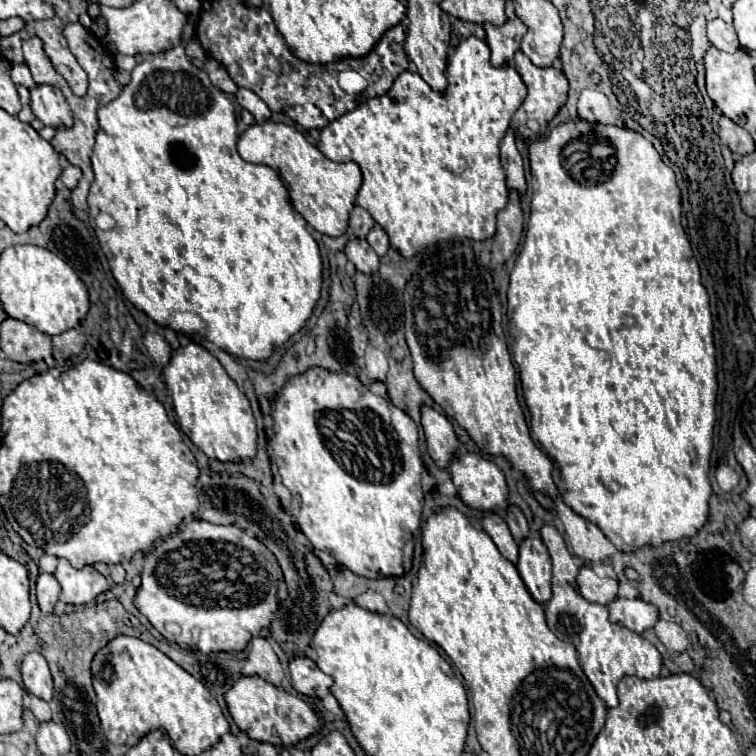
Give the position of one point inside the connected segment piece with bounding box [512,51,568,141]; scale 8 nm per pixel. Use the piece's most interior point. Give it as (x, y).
(547, 89)

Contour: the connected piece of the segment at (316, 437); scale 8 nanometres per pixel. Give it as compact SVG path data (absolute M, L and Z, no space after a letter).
M312 367L292 377L276 395L272 417L276 431L270 443L272 455L278 463L282 483L292 491L290 509L314 549L332 553L340 565L368 579L408 573L424 503L420 485L424 465L418 451L418 429L410 415L384 397L370 393L352 375Z

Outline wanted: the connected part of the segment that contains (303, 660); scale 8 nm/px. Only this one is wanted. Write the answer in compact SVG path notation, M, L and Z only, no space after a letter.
M298 657L290 661L292 687L308 697L326 697L332 687L332 677L318 669L318 665L308 657Z

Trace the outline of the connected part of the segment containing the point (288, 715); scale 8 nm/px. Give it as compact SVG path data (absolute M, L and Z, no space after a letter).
M240 677L224 695L230 717L234 723L256 741L266 741L272 745L294 745L320 729L320 719L314 705L302 701L300 697L288 695L284 689L264 681L262 677Z

